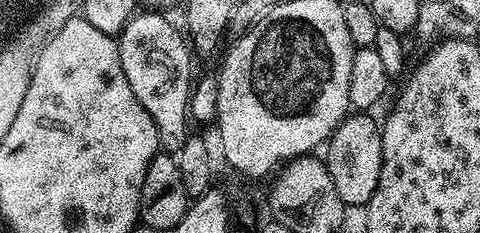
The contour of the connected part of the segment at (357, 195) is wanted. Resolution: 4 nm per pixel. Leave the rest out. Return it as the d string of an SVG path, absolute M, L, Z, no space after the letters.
M349 113L327 140L329 152L323 155L326 169L335 181L335 190L345 202L346 208L364 208L371 201L379 185L379 169L383 165L383 145L381 127L369 113Z

